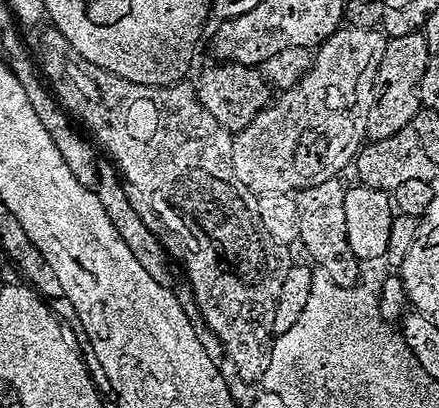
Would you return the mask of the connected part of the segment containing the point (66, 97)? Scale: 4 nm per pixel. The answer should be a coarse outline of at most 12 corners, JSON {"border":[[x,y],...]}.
{"border":[[36,63],[182,263],[239,377],[275,338],[231,132],[186,81]]}

